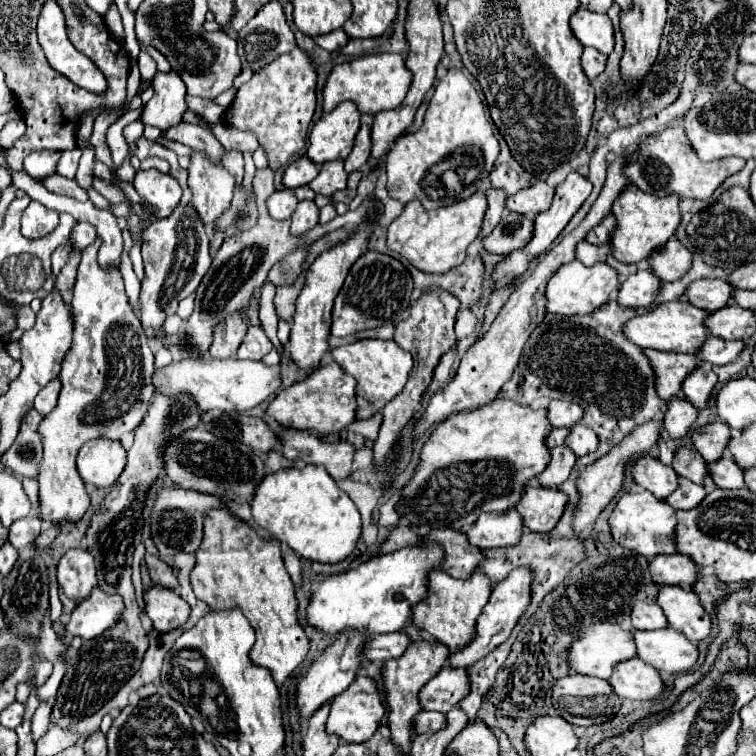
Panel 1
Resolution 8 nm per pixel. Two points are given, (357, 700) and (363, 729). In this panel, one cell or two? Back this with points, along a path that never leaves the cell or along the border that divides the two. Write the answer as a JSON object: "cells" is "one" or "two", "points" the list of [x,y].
{"cells":"one","points":[[358,710]]}

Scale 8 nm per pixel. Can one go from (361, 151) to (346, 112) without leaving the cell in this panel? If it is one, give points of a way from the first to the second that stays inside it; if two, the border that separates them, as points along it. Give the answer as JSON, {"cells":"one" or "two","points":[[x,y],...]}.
{"cells":"two","points":[[344,160],[350,155],[350,152],[354,147],[355,137],[358,133],[358,130],[360,129],[361,124]]}

